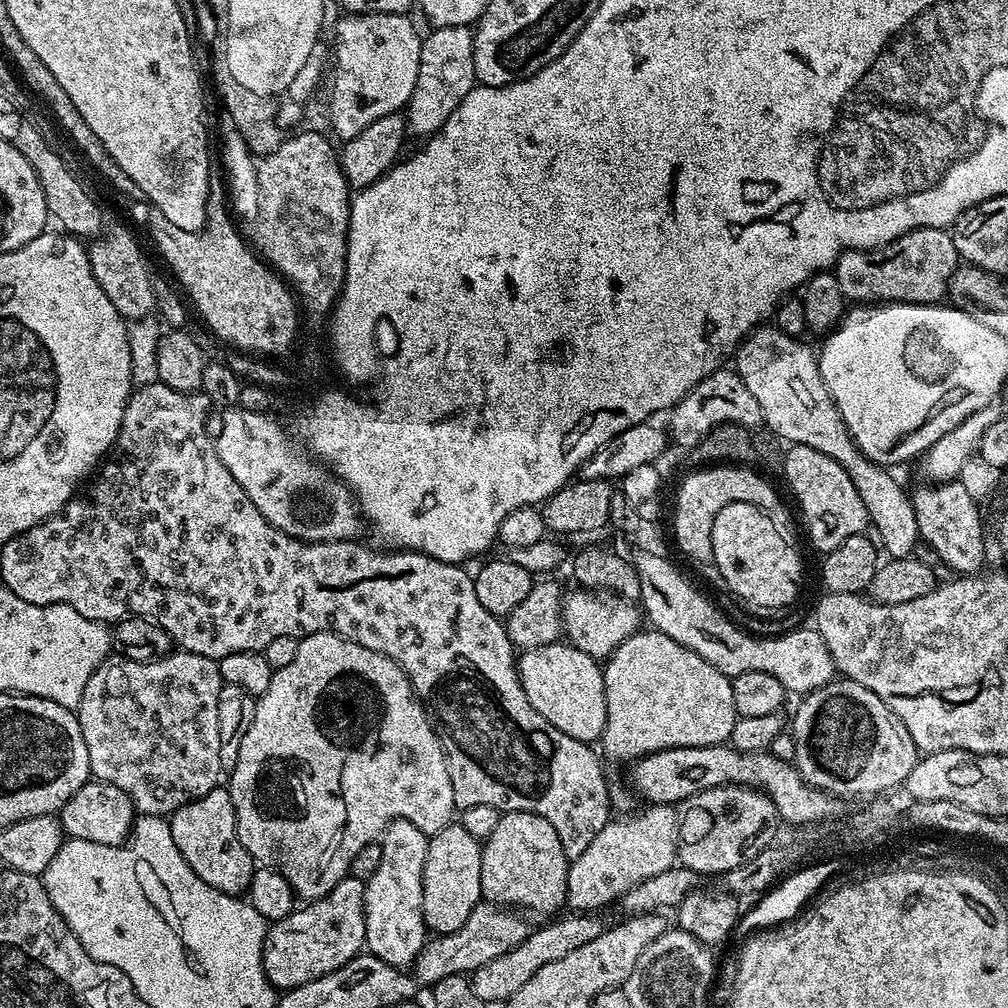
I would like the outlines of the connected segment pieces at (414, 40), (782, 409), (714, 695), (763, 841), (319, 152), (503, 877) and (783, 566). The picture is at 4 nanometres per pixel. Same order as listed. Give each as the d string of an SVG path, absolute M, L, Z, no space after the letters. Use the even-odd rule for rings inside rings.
M351 14L341 15L336 24L340 37L336 40L336 52L340 55L340 93L336 96L336 105L330 108L330 128L340 135L341 141L352 140L370 122L386 118L392 112L400 112L414 94L418 82L418 62L420 61L421 33L416 33L414 25L407 15L398 14Z
M760 326L740 341L740 347L734 353L735 372L740 375L742 382L746 382L750 394L754 394L755 400L758 401L758 406L762 406L763 427L789 445L810 446L810 450L818 450L818 454L826 454L826 458L834 458L834 462L838 462L838 466L842 466L842 470L850 474L850 482L854 482L854 490L858 490L858 498L862 498L862 506L866 506L869 524L878 528L881 535L879 547L885 553L888 551L887 555L892 558L913 555L915 546L921 543L921 539L918 518L914 518L911 495L907 491L904 493L903 486L888 473L891 471L885 465L866 459L862 450L858 450L850 430L838 414L834 398L830 398L830 390L826 390L817 353L813 349L811 352L802 341L804 340L783 333L775 326Z
M637 630L630 638L623 640L603 665L606 686L603 755L608 755L612 760L635 762L641 756L667 748L697 748L731 741L734 722L738 718L731 679L710 666L706 658L694 654L694 650L686 650L686 646L674 642L674 638L666 638L666 634L655 630L644 631Z
M723 784L717 788L707 788L694 794L688 800L681 800L678 805L678 850L679 863L685 868L699 872L701 877L719 877L725 872L734 870L734 866L742 866L750 858L754 858L762 849L769 847L776 836L776 827L782 821L774 802L763 792L754 788L746 788L742 784Z
M228 130L228 133L224 136L224 168L228 171L226 180L230 185L230 208L234 213L235 219L238 221L238 227L244 239L248 241L256 255L265 264L275 268L283 276L285 284L292 289L293 293L300 300L304 298L308 299L308 304L312 304L312 312L323 312L326 316L336 307L336 301L339 300L340 293L344 290L344 271L346 270L346 262L348 261L348 219L350 218L350 210L352 209L348 179L340 169L340 158L337 149L335 147L332 149L332 144L327 140L328 138L322 132L301 130L297 136L292 136L289 140L288 137L281 139L278 150L274 150L274 154L256 156L248 149L248 144L242 138L240 132Z
M506 812L501 815L498 826L494 826L494 830L482 842L480 850L482 854L482 886L480 887L480 895L487 903L498 904L501 906L511 906L516 910L525 910L529 908L532 912L552 912L548 914L556 914L565 907L568 898L568 866L570 861L566 858L566 850L562 850L562 842L558 838L554 826L550 826L550 822L546 822L546 818L538 818L538 814L530 814L529 812Z
M734 502L718 513L718 518L714 518L711 563L716 564L725 586L734 595L741 596L746 603L753 604L756 608L784 608L795 602L796 595L800 592L800 579L804 576L800 556L788 545L788 539L761 508L755 508L746 502Z

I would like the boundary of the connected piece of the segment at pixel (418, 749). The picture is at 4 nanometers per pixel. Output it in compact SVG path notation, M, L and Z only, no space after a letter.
M329 631L315 632L303 637L293 660L290 661L290 666L282 666L273 671L270 686L266 686L266 690L257 699L254 722L250 722L250 730L246 730L242 737L242 746L238 749L238 762L231 768L229 776L232 777L226 780L226 787L234 802L236 829L242 846L246 846L246 850L259 867L282 874L282 878L290 882L297 897L304 902L321 900L323 896L330 894L330 890L338 886L341 878L351 873L358 850L362 850L362 846L367 844L377 843L392 821L414 822L418 830L430 837L453 823L455 816L452 815L457 815L458 812L454 802L454 786L450 782L448 759L442 750L442 742L428 721L424 705L416 699L416 692L412 689L412 683L408 681L408 675L389 656L366 650L366 646L358 646L358 642L350 642Z

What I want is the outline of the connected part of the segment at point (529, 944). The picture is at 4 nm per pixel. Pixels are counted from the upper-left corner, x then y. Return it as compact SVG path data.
M561 915L559 918L549 919L552 921L542 925L537 932L536 929L529 931L528 938L518 946L514 946L514 950L486 962L486 966L471 973L470 979L474 986L474 994L478 994L478 998L482 998L485 1005L492 1006L496 1003L499 1005L509 1000L514 994L518 994L518 990L522 990L522 985L528 979L534 978L534 974L542 970L542 966L547 966L549 962L558 962L558 958L566 958L566 954L578 950L578 946L586 946L586 942L594 942L594 938L598 938L598 934L602 934L605 930L605 921L600 921L599 915L568 915L572 916Z

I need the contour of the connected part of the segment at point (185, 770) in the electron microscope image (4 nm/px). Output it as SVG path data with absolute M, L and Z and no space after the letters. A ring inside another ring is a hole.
M173 650L166 656L158 656L146 662L134 662L119 654L109 655L108 659L103 660L94 670L94 674L90 674L86 682L86 690L82 690L80 704L74 709L82 730L82 738L86 738L86 754L90 754L92 776L104 784L118 786L118 790L122 790L130 797L137 813L146 816L171 817L172 813L186 806L191 800L197 800L210 794L210 790L214 790L221 783L220 775L225 771L218 742L218 694L221 683L219 663L202 654Z

